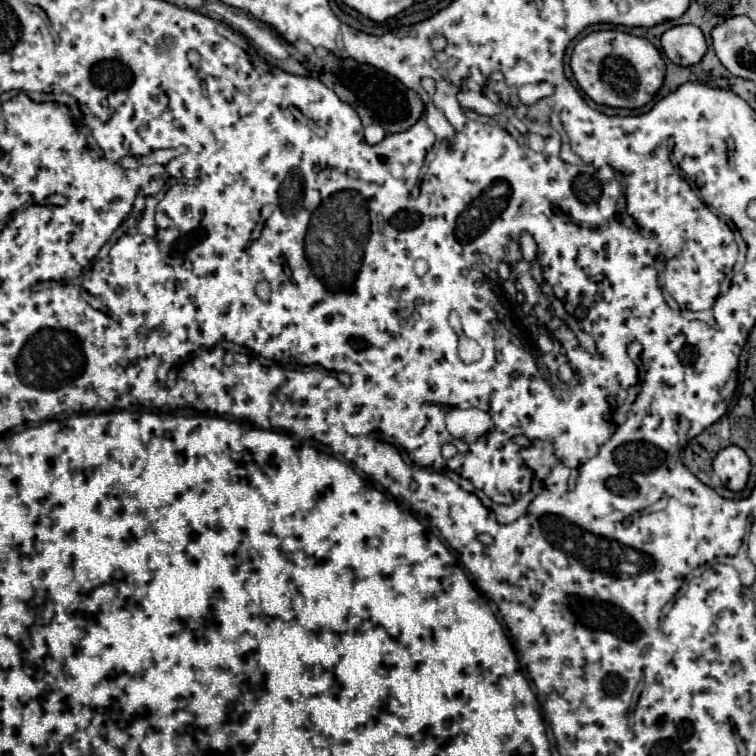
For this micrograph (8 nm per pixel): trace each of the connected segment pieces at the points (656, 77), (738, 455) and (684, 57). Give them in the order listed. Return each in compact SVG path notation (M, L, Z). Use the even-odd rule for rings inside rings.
M620 29L594 31L580 39L570 57L570 69L582 91L600 105L636 109L646 105L664 81L666 65L660 51L644 37Z
M728 445L714 457L714 473L730 491L746 487L750 475L750 459L738 445Z
M676 25L664 31L662 49L676 65L694 65L706 53L706 41L696 25Z

